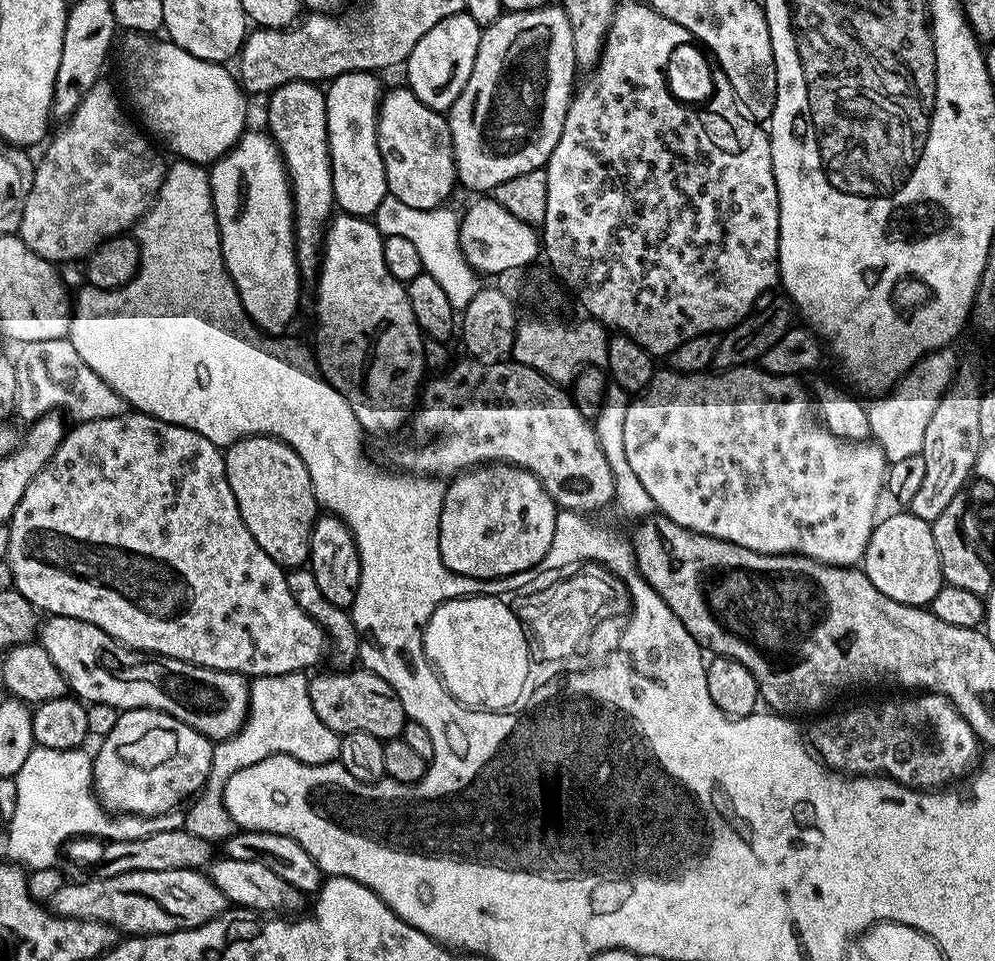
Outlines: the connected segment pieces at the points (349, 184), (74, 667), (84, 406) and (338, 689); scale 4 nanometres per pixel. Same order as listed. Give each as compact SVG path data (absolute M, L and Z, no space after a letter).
M347 72L331 81L324 93L334 194L339 211L349 216L375 217L378 206L390 195L376 133L382 99L380 78L375 72Z
M48 616L45 621L45 624L43 621L38 628L38 643L44 647L46 654L50 654L50 662L58 666L69 689L88 704L105 704L121 710L153 708L178 718L178 722L186 722L186 726L198 730L213 742L230 738L247 724L252 707L249 677L237 672L214 670L206 666L182 662L178 658L169 656L136 652L110 638L106 630L98 630L98 626L90 622L82 622L78 618Z
M50 338L42 342L26 342L20 344L18 350L20 353L14 356L14 412L25 422L31 422L45 412L57 410L69 421L72 419L72 422L125 415L124 399L113 388L106 386L106 382L98 378L98 374L94 374L94 370L90 370L82 358L78 358L78 350L74 350L71 340Z
M357 670L327 671L321 676L313 675L309 679L308 689L310 690L310 706L314 706L314 714L318 714L318 718L322 718L322 722L326 722L326 726L330 726L330 730L334 730L338 734L361 732L383 741L395 740L401 735L406 721L404 707L402 702L398 702L390 682L386 682L378 674L367 670L359 670L360 672L356 672Z

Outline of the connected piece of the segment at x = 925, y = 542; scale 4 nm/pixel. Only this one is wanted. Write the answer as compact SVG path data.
M896 510L893 516L879 521L872 530L872 537L864 551L862 571L894 602L931 605L934 594L944 587L942 566L938 562L938 546L934 546L932 525L927 520L918 518L911 510Z

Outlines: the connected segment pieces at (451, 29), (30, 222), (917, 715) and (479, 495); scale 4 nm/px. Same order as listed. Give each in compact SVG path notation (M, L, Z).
M465 11L459 12L450 18L442 18L438 26L426 30L426 34L418 38L418 46L410 50L406 61L407 87L435 112L447 113L448 109L454 106L458 94L462 94L466 82L470 82L470 70L474 70L474 58L478 54L481 31L482 26L474 22L474 18L470 18Z
M107 82L95 84L90 94L82 98L82 106L74 110L69 120L63 121L61 128L64 129L51 137L52 145L50 140L43 149L40 165L32 172L32 185L22 210L18 235L34 254L51 262L87 257L103 240L127 233L148 213L160 193L166 163L160 157L161 149L133 124L124 117L120 100L112 96L112 88Z
M909 696L909 700L860 704L833 716L821 715L810 739L815 755L829 770L852 776L887 776L908 788L936 790L947 785L947 780L958 779L978 760L974 730L945 696Z
M481 464L451 477L444 489L440 557L446 567L475 580L500 580L530 570L550 550L556 503L542 482L512 464Z

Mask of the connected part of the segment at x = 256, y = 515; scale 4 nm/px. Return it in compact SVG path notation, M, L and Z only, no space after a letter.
M248 436L229 444L224 452L226 478L230 482L230 490L234 490L234 498L238 502L238 510L242 514L242 522L246 522L246 530L274 558L274 562L285 570L303 568L308 563L310 554L310 538L314 530L314 522L318 515L316 495L310 482L310 474L306 474L306 466L289 444L283 444L272 436Z

